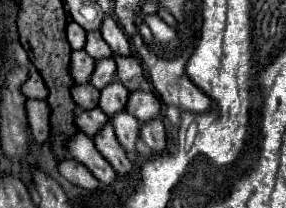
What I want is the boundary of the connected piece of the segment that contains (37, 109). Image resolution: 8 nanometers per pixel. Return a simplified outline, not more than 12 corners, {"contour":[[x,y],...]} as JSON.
{"contour":[[26,101],[32,137],[42,145],[50,135],[46,101]]}

